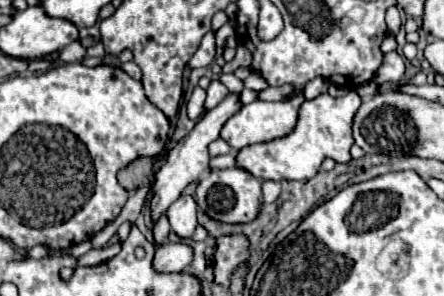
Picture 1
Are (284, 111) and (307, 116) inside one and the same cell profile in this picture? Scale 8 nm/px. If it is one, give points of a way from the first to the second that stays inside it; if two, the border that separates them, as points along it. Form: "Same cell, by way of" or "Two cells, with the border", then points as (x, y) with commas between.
Two cells, with the border (236, 152), (248, 145), (273, 141), (291, 133), (297, 123), (299, 108), (305, 100)

